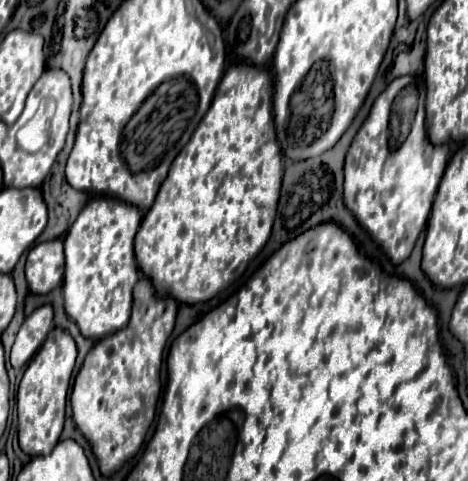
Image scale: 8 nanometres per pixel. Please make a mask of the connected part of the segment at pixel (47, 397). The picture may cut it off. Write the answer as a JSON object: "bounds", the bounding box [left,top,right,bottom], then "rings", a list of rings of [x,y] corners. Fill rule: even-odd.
{"bounds":[16,327,76,455],"rings":[[[54,327],[44,345],[38,349],[34,359],[30,361],[28,369],[24,371],[24,377],[18,385],[16,393],[16,407],[18,407],[18,439],[20,449],[26,455],[48,455],[56,441],[60,439],[62,427],[64,427],[64,409],[66,409],[66,397],[68,397],[68,385],[76,361],[76,343],[72,335],[62,329]]]}

